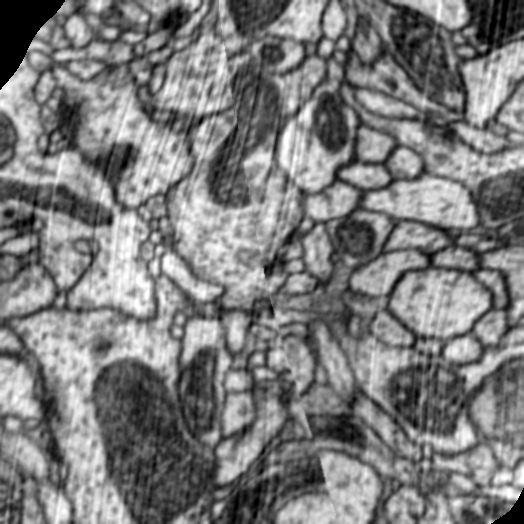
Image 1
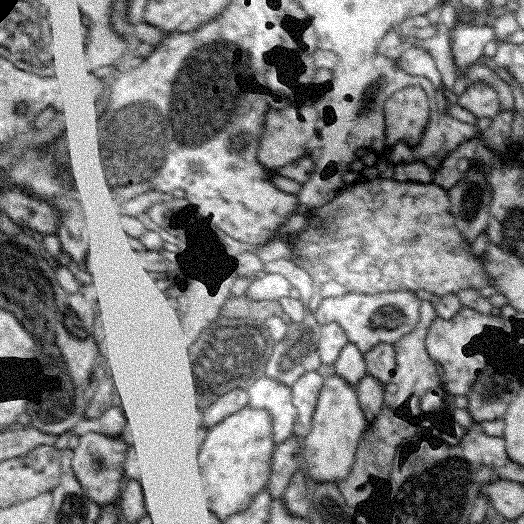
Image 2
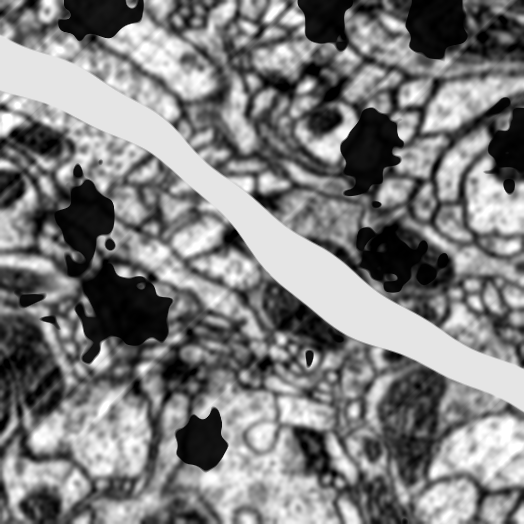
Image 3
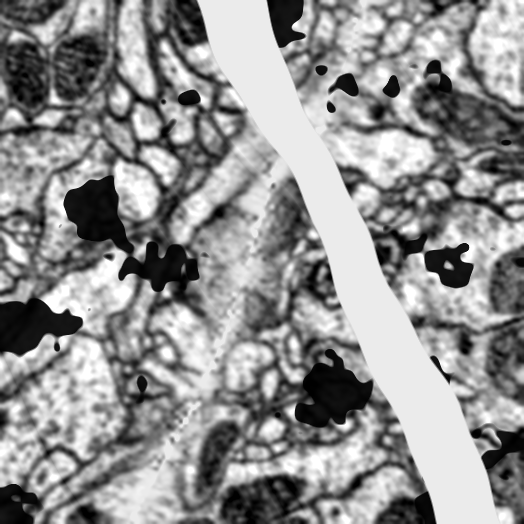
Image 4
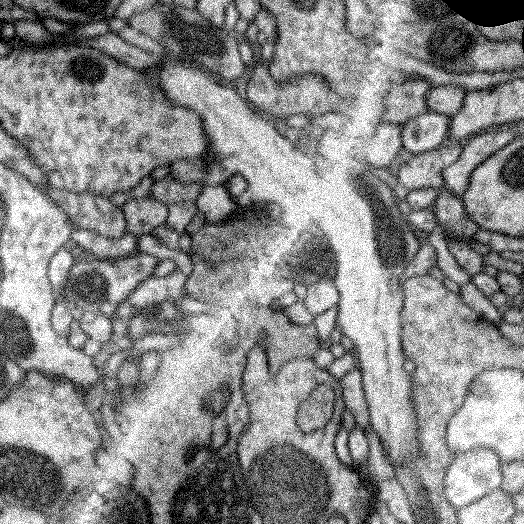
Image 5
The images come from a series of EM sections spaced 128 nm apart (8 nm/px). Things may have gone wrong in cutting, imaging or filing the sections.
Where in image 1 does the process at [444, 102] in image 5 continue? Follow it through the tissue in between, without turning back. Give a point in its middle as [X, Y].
[402, 164]

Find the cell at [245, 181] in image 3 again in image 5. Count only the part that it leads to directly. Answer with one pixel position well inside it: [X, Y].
[144, 215]

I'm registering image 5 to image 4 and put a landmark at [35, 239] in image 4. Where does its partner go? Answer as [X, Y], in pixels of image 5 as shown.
[259, 52]

